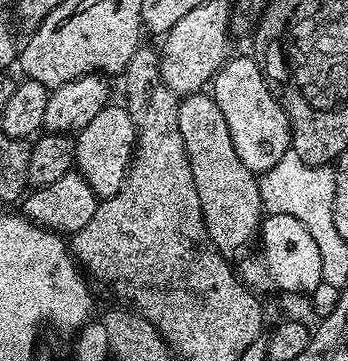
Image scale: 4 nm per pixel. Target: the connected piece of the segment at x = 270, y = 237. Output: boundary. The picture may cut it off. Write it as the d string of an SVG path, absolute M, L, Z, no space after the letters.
M267 213L263 218L258 240L263 241L263 254L259 261L247 261L241 268L241 277L248 286L256 287L268 277L271 285L275 289L280 289L283 293L303 293L310 294L322 282L321 275L321 255L317 251L317 242L313 240L313 235L309 235L309 230L293 219L293 215L277 215Z

